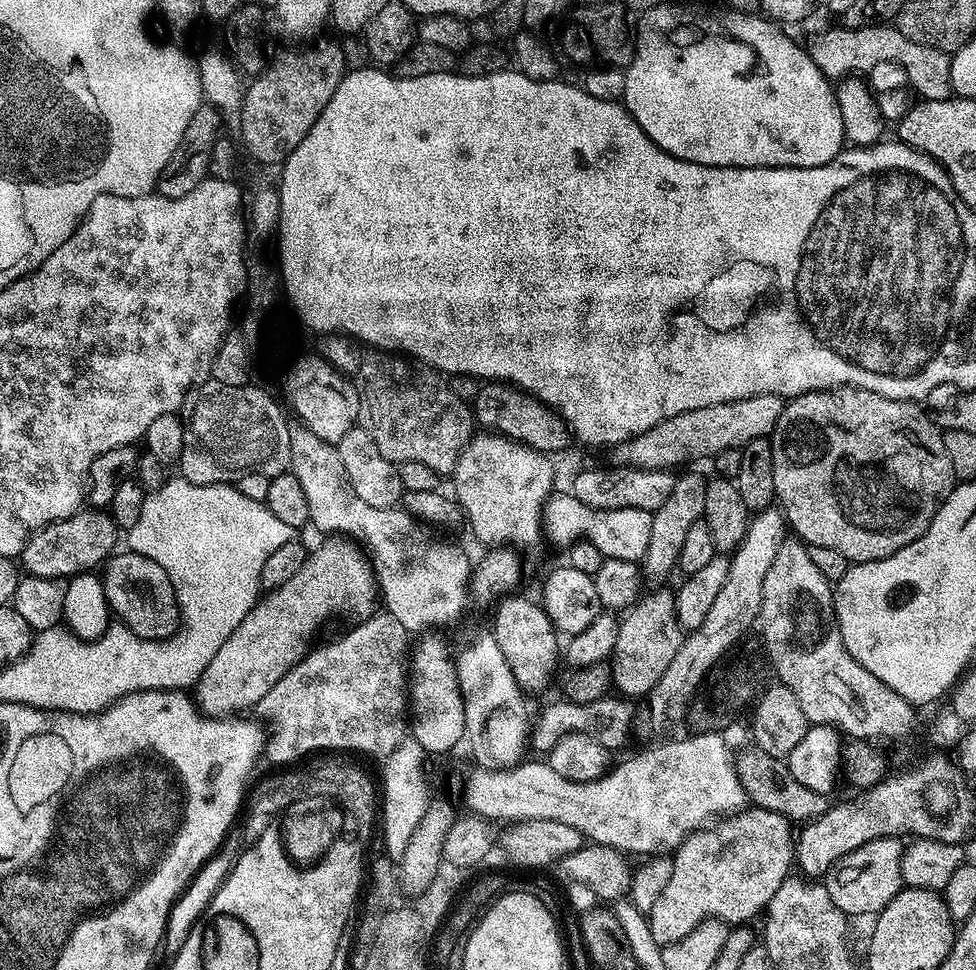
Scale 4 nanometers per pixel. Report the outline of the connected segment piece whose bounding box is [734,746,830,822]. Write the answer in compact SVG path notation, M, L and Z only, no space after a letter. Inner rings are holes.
M749 746L749 748L742 749L737 755L735 753L734 765L736 777L742 786L745 797L755 807L774 810L776 814L782 814L790 822L797 822L796 820L807 822L830 807L827 795L814 790L806 790L806 786L802 786L802 782L798 782L790 774L784 760L774 758L758 747Z

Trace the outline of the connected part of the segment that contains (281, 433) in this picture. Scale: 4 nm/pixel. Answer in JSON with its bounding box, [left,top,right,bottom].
[178,378,291,484]

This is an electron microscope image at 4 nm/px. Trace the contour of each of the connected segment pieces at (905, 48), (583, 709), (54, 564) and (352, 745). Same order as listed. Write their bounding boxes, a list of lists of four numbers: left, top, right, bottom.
[[809,23,953,100],[530,694,632,754],[18,507,118,580],[258,610,410,766]]

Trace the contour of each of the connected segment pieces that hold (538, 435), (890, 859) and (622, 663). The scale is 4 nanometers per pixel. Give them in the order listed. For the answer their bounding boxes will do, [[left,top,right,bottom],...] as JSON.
[[474,382,570,454],[822,836,905,918],[610,588,685,698]]

